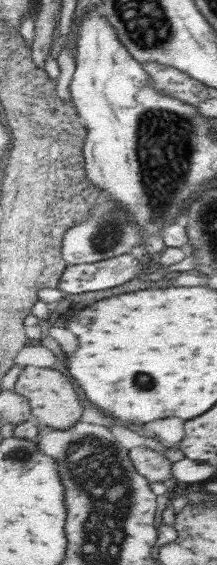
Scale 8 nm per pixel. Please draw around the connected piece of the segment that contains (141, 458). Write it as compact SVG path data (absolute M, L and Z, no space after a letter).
M146 446L133 447L129 451L135 467L150 482L164 482L173 476L173 464L164 453L156 452Z

